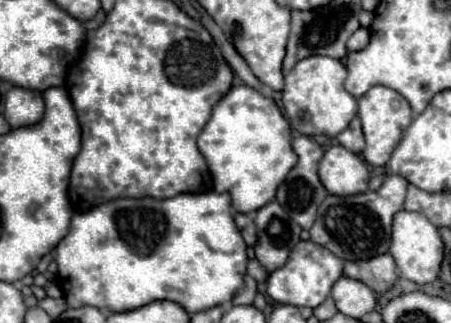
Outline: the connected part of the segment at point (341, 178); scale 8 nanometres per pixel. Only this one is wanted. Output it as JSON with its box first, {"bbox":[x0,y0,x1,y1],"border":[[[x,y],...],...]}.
{"bbox":[317,145,369,195],"border":[[[329,145],[317,171],[331,195],[357,195],[367,189],[369,171],[363,159],[343,145]]]}

